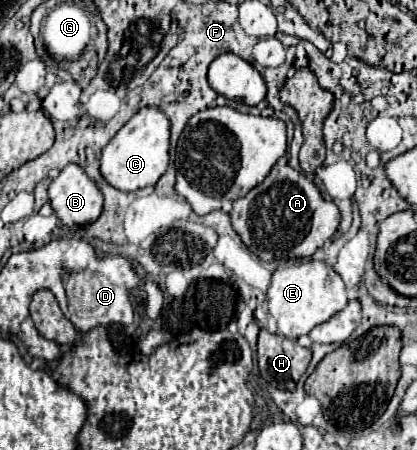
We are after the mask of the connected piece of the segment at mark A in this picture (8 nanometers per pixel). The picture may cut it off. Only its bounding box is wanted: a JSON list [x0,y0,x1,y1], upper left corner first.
[230,163,340,261]

